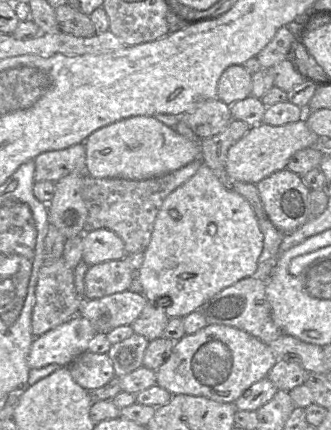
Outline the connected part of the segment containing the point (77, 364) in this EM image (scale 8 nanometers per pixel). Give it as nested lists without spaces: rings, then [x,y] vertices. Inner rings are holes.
[[[86,351],[67,367],[73,380],[87,391],[101,388],[115,377],[108,353]]]

